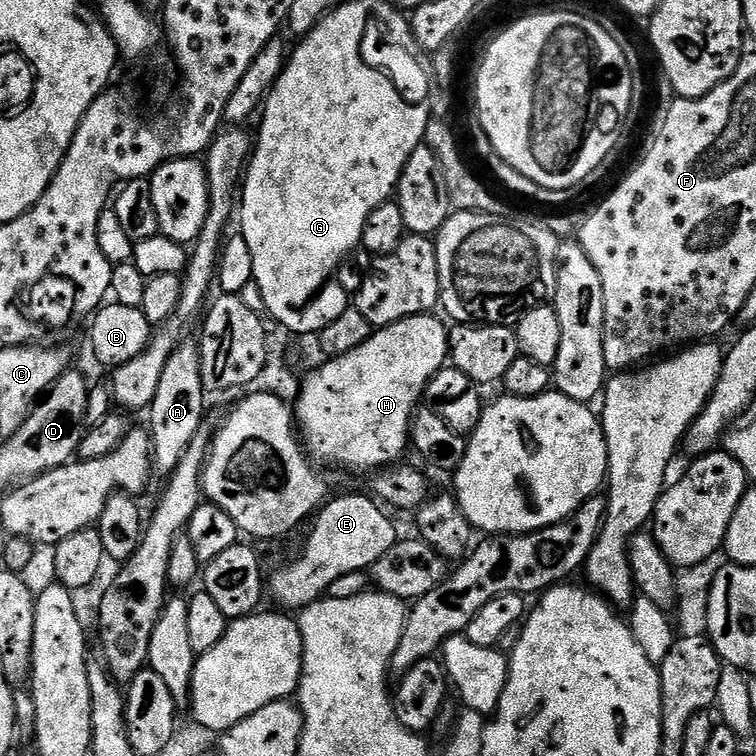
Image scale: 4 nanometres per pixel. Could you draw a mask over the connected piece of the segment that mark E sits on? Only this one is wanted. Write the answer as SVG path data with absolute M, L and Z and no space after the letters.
M365 496L329 499L315 513L308 541L304 544L304 553L297 560L282 565L273 576L271 573L270 596L281 604L281 609L299 610L308 607L315 600L321 599L328 587L336 579L342 578L342 574L371 569L372 564L378 562L378 558L382 558L382 554L386 554L386 550L396 544L398 533L387 516L389 513L375 499Z

